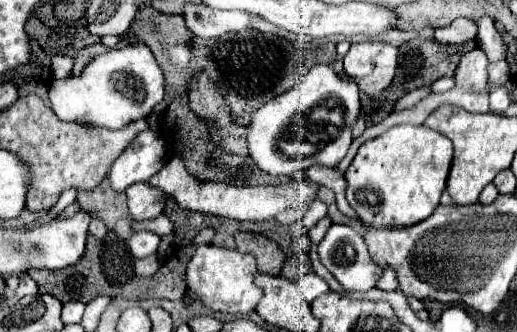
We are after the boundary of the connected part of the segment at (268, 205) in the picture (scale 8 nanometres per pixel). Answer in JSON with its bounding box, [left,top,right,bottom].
[151,155,313,221]

